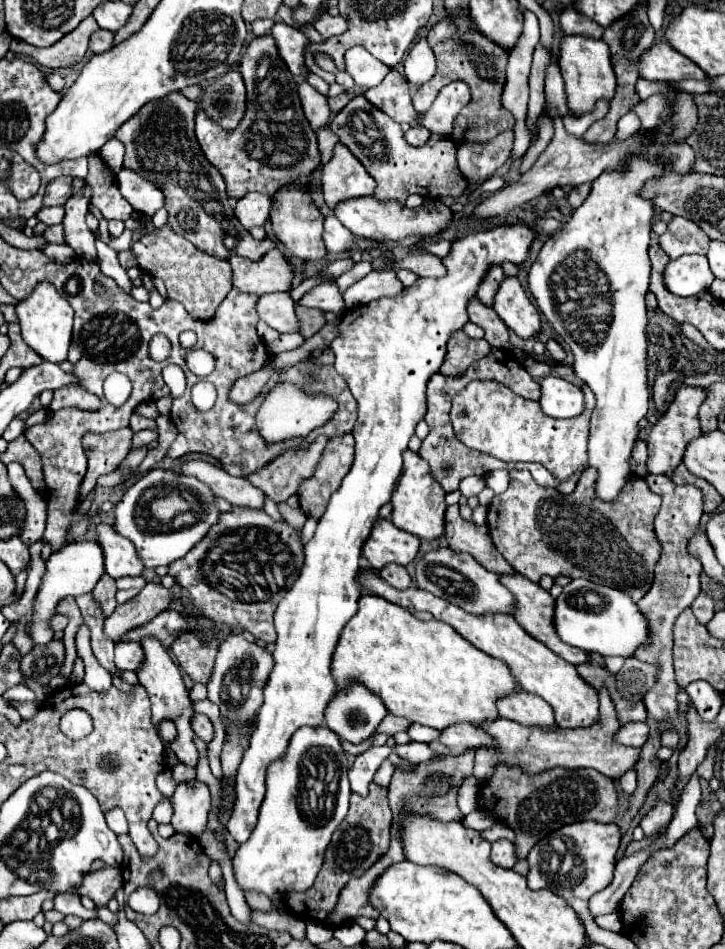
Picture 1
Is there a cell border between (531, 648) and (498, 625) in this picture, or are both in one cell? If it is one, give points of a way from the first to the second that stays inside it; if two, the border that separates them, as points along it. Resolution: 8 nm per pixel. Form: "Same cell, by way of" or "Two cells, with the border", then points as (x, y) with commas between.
Same cell, by way of (515, 635)

